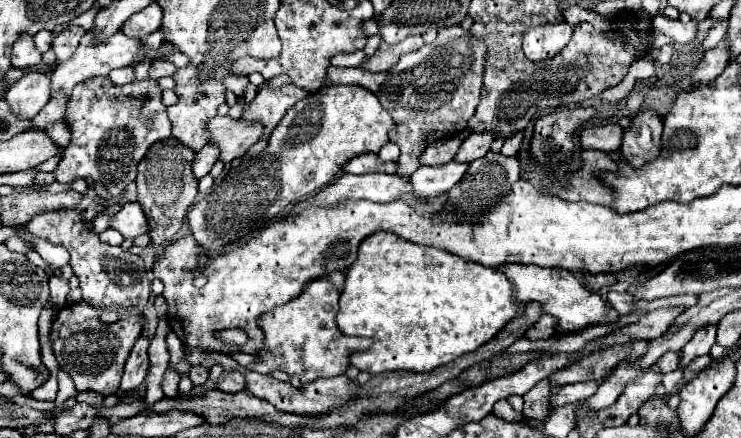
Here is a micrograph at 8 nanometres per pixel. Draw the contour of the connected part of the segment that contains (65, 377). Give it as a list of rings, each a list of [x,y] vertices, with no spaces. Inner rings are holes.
[[[59,370],[59,394],[57,394],[57,400],[55,400],[55,408],[61,408],[75,394],[77,394],[77,390],[75,390],[71,376],[65,370]]]

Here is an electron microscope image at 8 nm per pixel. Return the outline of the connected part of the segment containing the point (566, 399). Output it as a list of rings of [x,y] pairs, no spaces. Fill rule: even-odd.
[[[589,380],[589,382],[577,382],[577,384],[567,384],[559,390],[559,394],[551,396],[551,408],[557,408],[557,406],[563,406],[563,404],[571,404],[571,402],[579,402],[579,400],[585,400],[589,396],[593,396],[599,388],[599,382],[595,380]]]

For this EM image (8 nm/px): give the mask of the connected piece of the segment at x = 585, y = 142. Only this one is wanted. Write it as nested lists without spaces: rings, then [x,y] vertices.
[[[605,124],[605,126],[589,126],[585,128],[579,138],[585,150],[601,150],[605,154],[613,154],[621,148],[625,128],[619,124]]]

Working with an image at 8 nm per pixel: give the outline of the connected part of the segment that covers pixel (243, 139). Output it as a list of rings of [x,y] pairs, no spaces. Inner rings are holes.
[[[215,116],[207,122],[209,144],[219,148],[219,160],[223,164],[243,156],[255,140],[259,140],[259,126],[247,124],[245,120],[231,120],[229,116]]]

